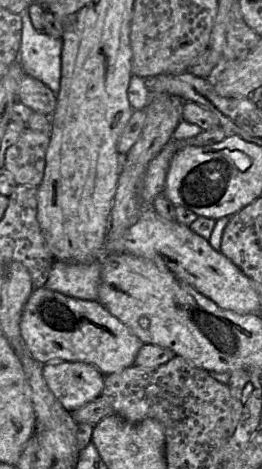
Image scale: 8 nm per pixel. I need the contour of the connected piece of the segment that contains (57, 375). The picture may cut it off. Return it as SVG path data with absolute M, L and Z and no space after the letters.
M49 362L42 366L42 374L53 395L70 413L102 395L105 375L88 363Z

